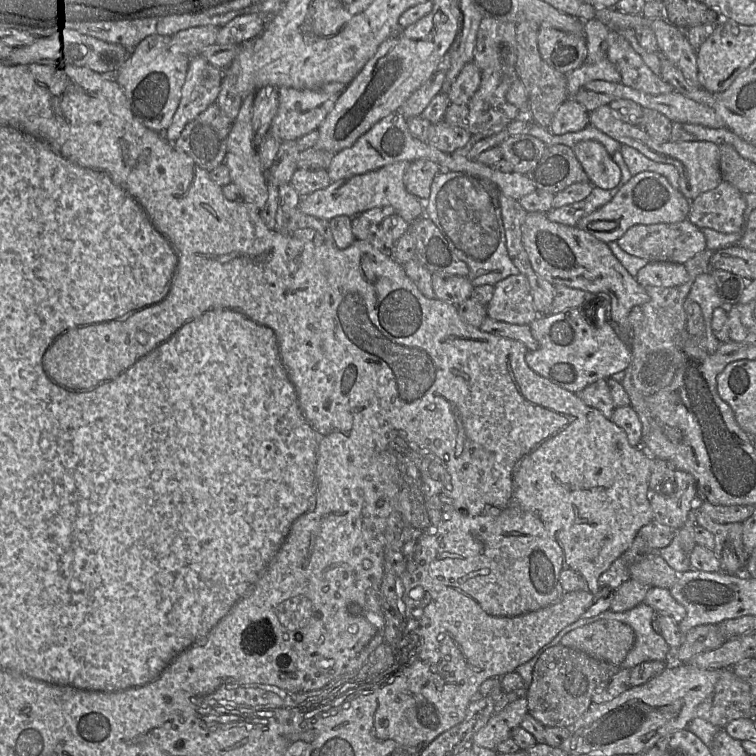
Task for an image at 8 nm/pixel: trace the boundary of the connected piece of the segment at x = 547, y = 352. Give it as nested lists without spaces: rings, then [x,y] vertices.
[[[596,302],[593,307],[589,307],[591,322],[583,312],[584,308],[575,307],[557,314],[539,315],[529,324],[539,347],[537,350],[527,351],[525,356],[527,365],[537,374],[575,394],[597,380],[606,380],[617,372],[625,371],[632,361],[630,346],[617,334],[610,321],[606,320],[604,307],[596,305]]]

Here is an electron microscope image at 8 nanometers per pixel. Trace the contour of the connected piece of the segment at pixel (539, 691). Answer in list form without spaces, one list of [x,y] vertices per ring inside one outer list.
[[[558,644],[546,649],[532,671],[532,681],[526,688],[528,713],[545,727],[570,727],[592,704],[592,696],[599,684],[620,669],[598,660],[583,651]]]

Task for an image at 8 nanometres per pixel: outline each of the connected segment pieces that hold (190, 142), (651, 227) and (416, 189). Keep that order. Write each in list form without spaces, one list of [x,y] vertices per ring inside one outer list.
[[[213,103],[194,120],[189,122],[178,139],[172,144],[175,149],[190,156],[198,166],[207,171],[212,171],[224,163],[228,135],[233,122],[221,112],[217,103]]]
[[[688,218],[674,223],[635,224],[617,242],[624,251],[636,257],[648,261],[670,261],[682,264],[706,249],[703,229],[694,225]]]
[[[422,158],[410,163],[404,174],[404,185],[407,191],[420,200],[429,199],[434,177],[440,167],[432,160]]]

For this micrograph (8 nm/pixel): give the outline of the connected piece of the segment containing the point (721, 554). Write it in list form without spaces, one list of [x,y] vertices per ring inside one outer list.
[[[695,508],[694,518],[697,525],[706,528],[714,535],[713,551],[721,563],[721,571],[729,574],[742,573],[750,557],[743,544],[742,523],[720,524]]]

